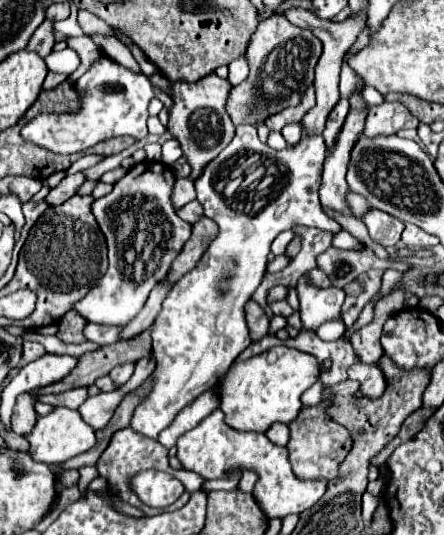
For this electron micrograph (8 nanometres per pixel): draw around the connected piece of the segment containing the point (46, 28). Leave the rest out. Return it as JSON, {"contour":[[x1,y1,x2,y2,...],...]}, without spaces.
{"contour":[[44,21,30,37,26,49,28,51,34,51,38,53,40,57,46,57,48,53,52,53,52,47,54,47,54,35,52,35,52,21]]}

